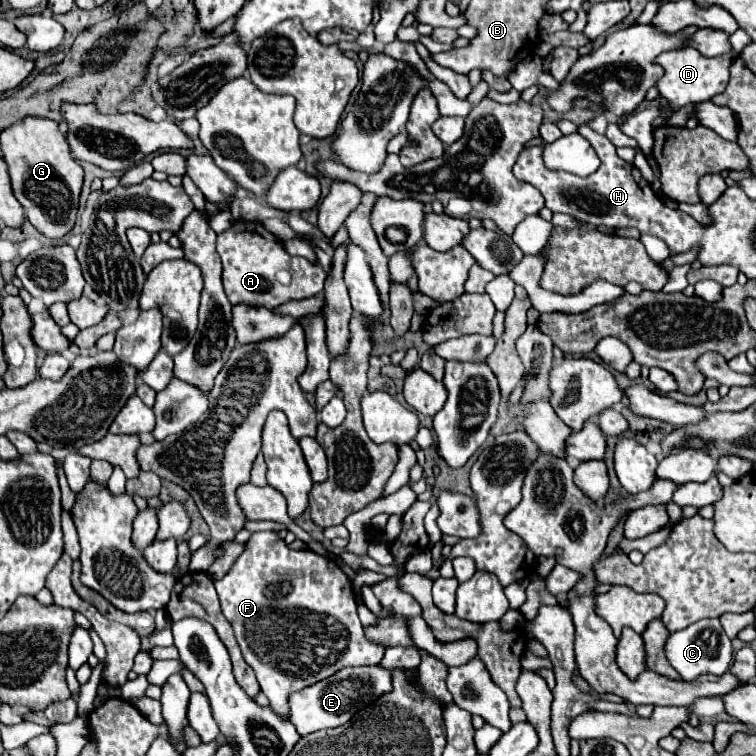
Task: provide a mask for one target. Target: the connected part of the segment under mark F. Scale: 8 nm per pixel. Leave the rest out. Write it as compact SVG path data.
M253 532L245 552L235 560L231 570L215 582L215 588L221 612L235 630L245 662L253 668L261 692L271 702L271 710L283 720L289 718L289 696L293 692L317 684L341 668L379 664L383 660L385 646L367 640L363 634L353 584L345 572L327 556L287 548L283 540L277 540L277 532Z

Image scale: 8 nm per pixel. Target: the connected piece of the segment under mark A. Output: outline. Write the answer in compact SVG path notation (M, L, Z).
M235 220L229 230L217 236L217 252L223 262L223 286L229 302L277 308L289 300L303 300L321 294L325 282L321 264L311 264L305 258L287 254L277 236L273 236L261 222L255 224L257 228L251 228L249 224Z

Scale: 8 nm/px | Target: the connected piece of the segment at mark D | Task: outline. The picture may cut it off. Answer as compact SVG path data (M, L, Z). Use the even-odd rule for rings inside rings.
M679 48L679 50L663 52L655 58L655 64L663 66L663 70L665 70L661 80L657 82L657 88L659 88L661 96L677 108L711 100L713 96L717 96L725 90L727 80L729 80L729 66L731 66L735 56L737 56L735 52L727 52L723 56L705 58L697 50L691 50L691 48Z

